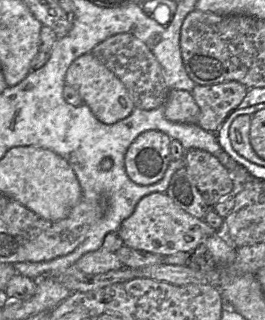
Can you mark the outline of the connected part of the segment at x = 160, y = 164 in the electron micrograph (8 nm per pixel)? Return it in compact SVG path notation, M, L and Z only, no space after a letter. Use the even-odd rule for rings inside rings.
M156 130L140 134L125 155L129 178L138 185L151 185L162 179L170 163L171 138Z

